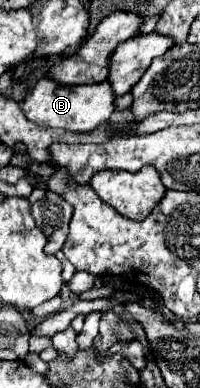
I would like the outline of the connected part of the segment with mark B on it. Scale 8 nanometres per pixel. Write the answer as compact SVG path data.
M43 77L25 95L23 111L25 117L37 125L49 125L73 133L83 133L83 131L93 131L111 117L111 113L115 111L115 93L109 81L95 85L59 85L57 81Z

